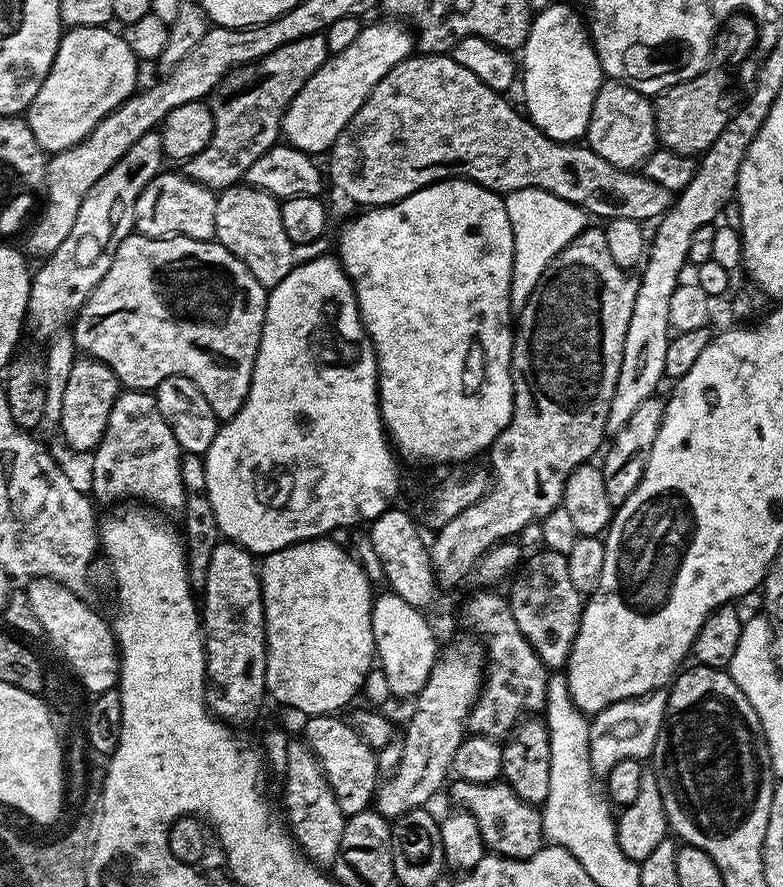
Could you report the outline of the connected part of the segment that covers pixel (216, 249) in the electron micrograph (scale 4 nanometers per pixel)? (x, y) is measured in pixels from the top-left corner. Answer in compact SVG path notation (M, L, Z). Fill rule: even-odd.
M133 234L127 236L118 246L118 250L114 254L114 262L110 262L110 270L106 270L102 282L98 282L98 286L89 294L86 303L80 307L79 313L74 320L76 328L73 327L71 333L76 340L77 349L85 357L110 366L110 370L114 370L114 374L119 378L125 389L151 389L154 384L152 372L185 376L190 378L190 382L194 382L194 386L198 386L198 390L202 390L206 402L210 402L210 410L214 410L217 421L227 422L234 418L234 414L238 414L238 410L242 410L242 406L248 397L250 382L256 365L256 355L260 349L267 305L268 292L254 278L254 274L250 274L248 267L234 254L230 254L230 250L226 250L226 246L222 246L215 239L199 240L198 238L186 238L185 236L155 237Z

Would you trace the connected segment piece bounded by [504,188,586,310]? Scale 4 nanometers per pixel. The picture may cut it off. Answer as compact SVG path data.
M527 188L507 193L504 196L504 205L514 234L510 302L513 309L519 310L526 306L530 294L534 294L534 290L540 287L542 274L550 266L554 257L578 233L584 231L586 213L583 208L574 206L541 188Z

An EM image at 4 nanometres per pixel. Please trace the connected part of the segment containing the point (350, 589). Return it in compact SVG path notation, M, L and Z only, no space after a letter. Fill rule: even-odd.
M332 538L291 544L263 557L258 567L268 643L264 683L267 695L303 714L336 714L341 711L339 708L347 709L353 703L351 700L359 694L368 671L372 666L374 668L376 655L371 629L374 591L364 568L345 545L343 548L335 544Z

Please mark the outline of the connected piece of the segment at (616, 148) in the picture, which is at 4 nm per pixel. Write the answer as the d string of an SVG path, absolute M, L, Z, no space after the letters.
M605 79L600 89L596 92L594 106L590 110L586 144L587 147L594 150L594 154L606 158L606 162L610 162L614 166L629 170L639 169L658 147L656 139L656 109L653 101L638 90L634 90L628 84L622 83L621 80Z

